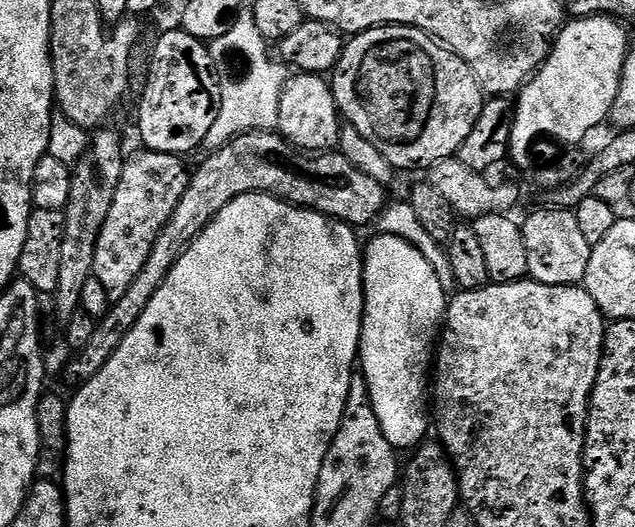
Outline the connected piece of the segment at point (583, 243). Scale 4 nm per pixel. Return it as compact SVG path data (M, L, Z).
M560 207L541 209L521 225L527 247L529 277L544 285L581 285L587 270L590 245L572 211Z

